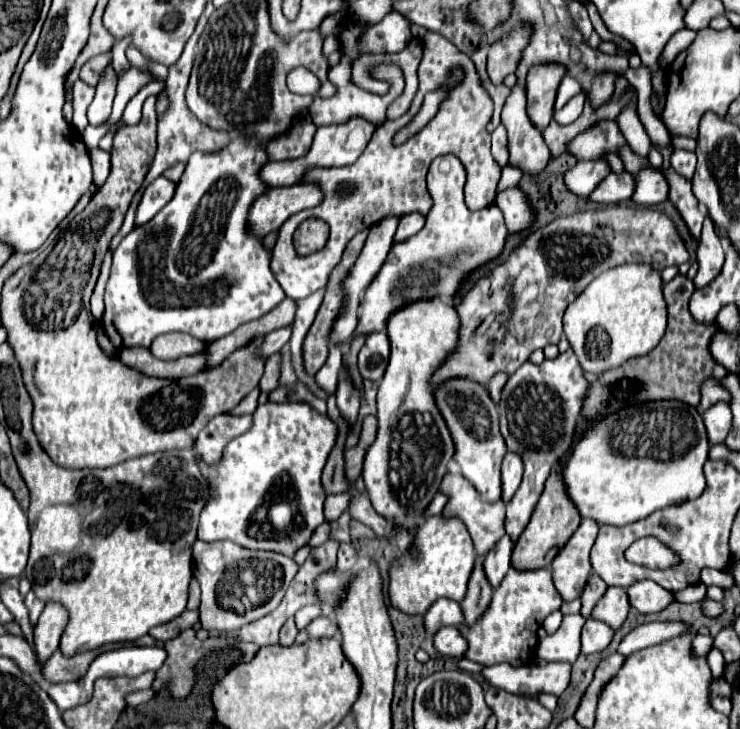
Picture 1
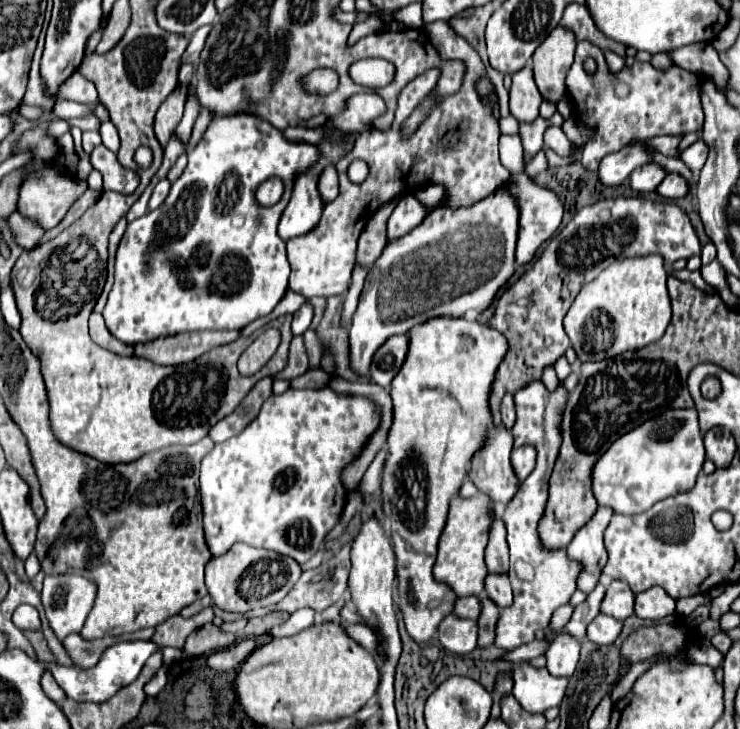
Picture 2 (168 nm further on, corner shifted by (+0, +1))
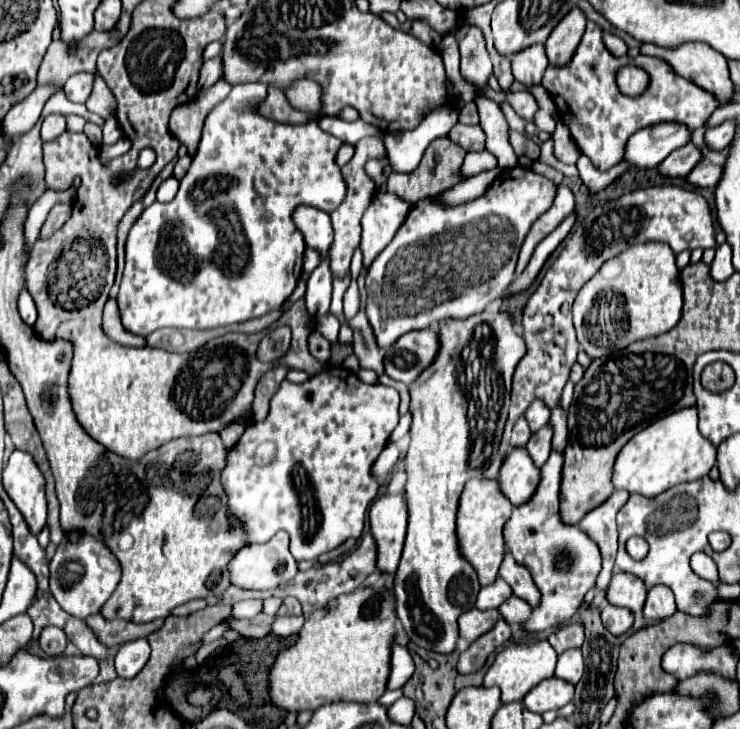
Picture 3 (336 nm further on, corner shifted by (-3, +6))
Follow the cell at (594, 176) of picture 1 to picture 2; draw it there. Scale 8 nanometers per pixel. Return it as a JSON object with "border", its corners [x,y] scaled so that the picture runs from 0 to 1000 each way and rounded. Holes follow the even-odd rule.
{"border":[[[858,199],[858,202],[842,202],[839,207],[823,210],[812,218],[809,232],[807,232],[807,243],[815,254],[828,257],[828,254],[839,254],[842,248],[847,248],[847,243],[853,240],[853,235],[864,232],[866,226],[872,226],[877,221],[877,210],[874,210],[874,199]]]}

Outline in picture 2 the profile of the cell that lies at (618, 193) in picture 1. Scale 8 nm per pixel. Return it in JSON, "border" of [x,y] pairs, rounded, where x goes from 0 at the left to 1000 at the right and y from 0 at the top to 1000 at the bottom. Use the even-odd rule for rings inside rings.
{"border":[[[877,224],[877,226],[869,226],[869,229],[864,229],[864,232],[858,232],[858,235],[853,237],[853,243],[850,243],[850,257],[853,257],[855,262],[864,262],[864,265],[869,265],[869,262],[885,262],[885,257],[893,251],[893,246],[896,246],[899,240],[901,240],[901,237],[899,237],[891,226]]]}

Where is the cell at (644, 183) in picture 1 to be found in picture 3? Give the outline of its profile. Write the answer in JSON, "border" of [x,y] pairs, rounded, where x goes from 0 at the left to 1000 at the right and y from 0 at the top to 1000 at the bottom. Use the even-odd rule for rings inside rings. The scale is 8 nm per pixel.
{"border":[[[949,217],[949,222],[935,233],[930,241],[930,250],[941,255],[968,255],[976,244],[976,225],[962,225],[957,217]]]}

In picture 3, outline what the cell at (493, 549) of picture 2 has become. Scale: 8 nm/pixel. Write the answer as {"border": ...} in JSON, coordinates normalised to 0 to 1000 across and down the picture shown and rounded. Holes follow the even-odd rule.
{"border":[[[684,757],[684,765],[676,776],[676,790],[684,793],[684,798],[689,798],[692,809],[700,820],[711,823],[716,831],[730,829],[732,818],[716,790],[716,785],[708,776],[700,776],[700,771],[695,771],[695,765],[689,765],[689,757]]]}

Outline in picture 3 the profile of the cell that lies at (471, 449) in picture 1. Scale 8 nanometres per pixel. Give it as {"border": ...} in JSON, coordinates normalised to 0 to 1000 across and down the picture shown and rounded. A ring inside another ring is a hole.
{"border":[[[711,615],[689,617],[673,653],[678,675],[695,694],[705,694],[722,680],[730,656],[730,642],[722,639]]]}

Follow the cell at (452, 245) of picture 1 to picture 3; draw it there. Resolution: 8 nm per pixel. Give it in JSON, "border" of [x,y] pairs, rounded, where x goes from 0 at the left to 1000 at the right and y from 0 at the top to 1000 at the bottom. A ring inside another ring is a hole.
{"border":[[[708,228],[678,233],[665,250],[662,261],[638,277],[619,283],[600,283],[589,272],[568,274],[551,291],[546,307],[538,313],[532,329],[505,354],[495,379],[497,420],[495,431],[516,477],[532,472],[554,453],[581,450],[603,436],[635,436],[651,428],[662,414],[678,409],[695,384],[695,365],[703,337],[716,310],[732,296],[751,272],[751,252]]]}

